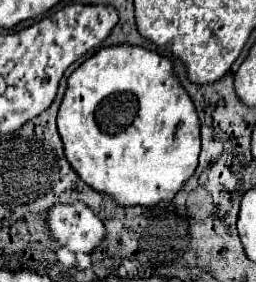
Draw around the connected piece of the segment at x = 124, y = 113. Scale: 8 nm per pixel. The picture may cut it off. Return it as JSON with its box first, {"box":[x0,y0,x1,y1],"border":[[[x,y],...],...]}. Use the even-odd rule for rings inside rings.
{"box":[58,45,200,207],"border":[[[114,45],[114,47],[104,47],[90,59],[86,59],[70,77],[68,77],[68,87],[62,99],[62,105],[58,109],[58,133],[64,143],[64,153],[68,157],[68,163],[76,173],[80,173],[80,179],[84,179],[94,191],[100,191],[104,195],[110,195],[120,207],[154,207],[162,201],[172,201],[174,195],[186,185],[186,181],[194,175],[198,167],[198,153],[200,153],[200,121],[196,117],[196,109],[192,105],[192,99],[180,85],[180,81],[172,73],[172,63],[158,55],[156,51],[144,49],[144,47],[132,47],[132,45]]]}

